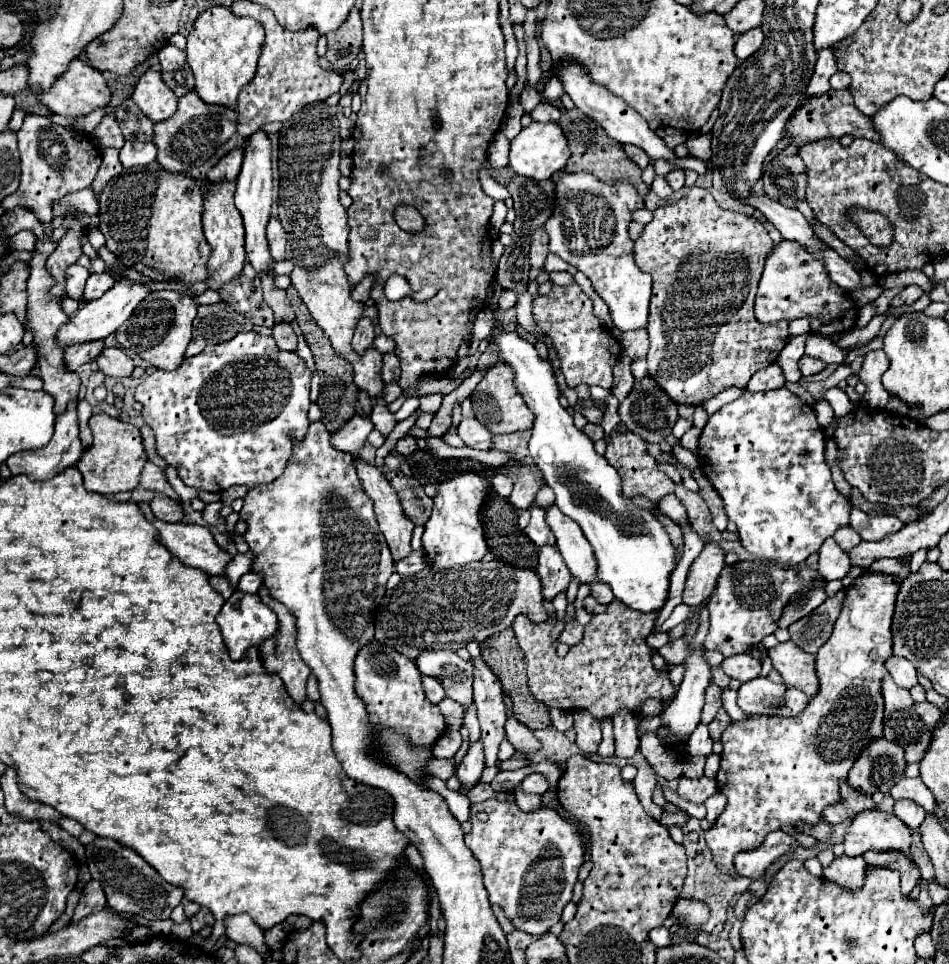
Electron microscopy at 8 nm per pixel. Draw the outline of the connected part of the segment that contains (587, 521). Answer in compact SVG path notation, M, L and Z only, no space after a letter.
M499 328L499 330L493 330L491 334L495 336L495 342L499 344L499 360L513 366L515 386L521 392L527 406L535 414L533 436L529 440L529 452L535 460L535 466L541 468L541 472L545 474L545 482L553 488L553 492L557 496L557 508L565 516L575 520L581 526L585 538L591 542L597 562L599 562L599 570L597 570L599 580L609 584L615 598L619 602L627 604L629 608L639 610L639 612L661 612L669 598L671 572L677 566L675 564L677 550L671 544L667 530L663 528L663 524L659 524L659 520L655 520L653 512L639 508L637 504L633 504L629 498L623 496L621 476L617 474L617 470L603 456L599 456L595 452L593 442L573 424L573 416L559 404L559 386L553 376L551 364L547 360L539 358L533 344L529 344L527 340L521 340L515 332L505 332Z

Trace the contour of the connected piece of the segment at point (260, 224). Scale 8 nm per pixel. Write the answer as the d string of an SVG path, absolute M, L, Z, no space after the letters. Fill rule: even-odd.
M257 130L249 138L249 146L245 148L245 160L241 174L237 178L237 192L235 192L235 206L243 216L245 222L245 252L247 260L255 268L257 274L273 272L273 260L269 252L269 244L265 238L265 228L271 218L271 194L273 194L273 178L271 178L271 142L263 130Z

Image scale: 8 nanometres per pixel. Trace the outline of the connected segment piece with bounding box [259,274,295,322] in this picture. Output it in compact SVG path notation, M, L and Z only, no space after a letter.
M263 274L259 278L261 278L261 284L263 284L265 302L275 312L275 322L293 322L295 320L295 312L293 312L289 300L285 296L285 290L275 290L273 288L273 276L271 274Z

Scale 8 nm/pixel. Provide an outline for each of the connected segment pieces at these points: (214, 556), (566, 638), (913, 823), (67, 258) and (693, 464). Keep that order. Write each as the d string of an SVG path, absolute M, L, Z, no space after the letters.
M139 504L147 520L159 530L161 542L187 566L201 568L207 574L225 576L227 564L233 560L231 554L221 550L209 528L197 524L169 524L157 520L149 504Z
M569 622L555 644L563 642L563 644L569 644L569 646L575 646L575 642L579 642L579 638L583 638L583 626L579 622Z
M897 800L895 802L895 816L901 818L909 828L915 830L925 820L925 810L919 804L915 804L913 800Z
M67 218L63 226L69 226L69 232L63 236L63 240L59 240L57 250L49 256L49 262L47 262L49 274L57 280L55 288L51 290L53 294L65 294L65 270L71 264L75 264L77 258L81 256L79 236L85 232L81 222L77 222L75 218Z
M677 444L677 446L673 446L671 448L671 452L677 456L677 460L679 462L683 462L689 470L695 470L699 464L697 464L697 458L695 458L695 454L691 454L689 450L685 450L681 444Z

